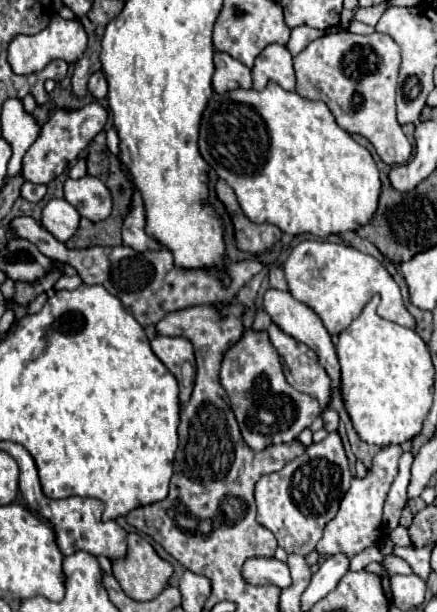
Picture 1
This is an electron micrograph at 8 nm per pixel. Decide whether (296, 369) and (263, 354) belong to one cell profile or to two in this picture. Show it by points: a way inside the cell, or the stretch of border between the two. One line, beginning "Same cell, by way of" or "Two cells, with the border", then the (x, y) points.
Two cells, with the border (268, 336), (272, 348), (275, 348), (276, 356), (279, 356), (282, 361), (286, 380), (289, 382), (289, 385), (292, 385), (292, 388), (297, 389)

